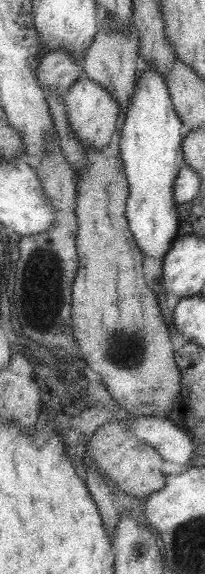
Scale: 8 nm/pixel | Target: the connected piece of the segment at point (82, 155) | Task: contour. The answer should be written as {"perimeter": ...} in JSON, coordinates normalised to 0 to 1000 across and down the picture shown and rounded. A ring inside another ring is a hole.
{"perimeter":[[[234,160],[220,169],[229,186],[239,190],[239,200],[249,204],[249,221],[263,225],[278,251],[302,261],[302,274],[341,286],[341,293],[361,296],[366,326],[371,326],[371,347],[361,359],[366,385],[376,399],[366,404],[366,432],[376,441],[376,472],[346,497],[346,533],[341,533],[341,568],[346,587],[361,591],[376,611],[390,613],[395,625],[405,625],[420,636],[468,652],[478,652],[483,662],[507,669],[537,692],[615,718],[644,725],[761,725],[790,726],[820,720],[820,713],[854,706],[868,692],[868,683],[883,683],[878,650],[854,636],[844,622],[844,606],[829,598],[829,584],[820,582],[815,566],[800,564],[790,551],[780,547],[780,537],[761,526],[761,517],[741,505],[712,498],[693,476],[693,441],[673,437],[673,432],[654,429],[639,408],[624,404],[620,387],[605,376],[610,352],[620,345],[624,321],[605,312],[600,301],[585,296],[585,280],[556,274],[517,274],[478,261],[410,260],[390,244],[371,240],[341,216],[332,216],[332,202],[322,202],[322,188],[312,188],[312,178],[302,178],[302,167],[283,167],[254,160]]]}

